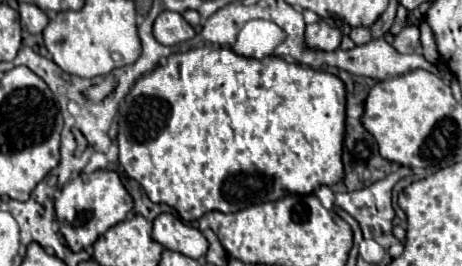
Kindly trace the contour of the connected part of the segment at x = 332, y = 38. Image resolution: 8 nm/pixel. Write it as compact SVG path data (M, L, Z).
M316 22L316 24L308 24L306 32L306 46L314 48L314 50L324 50L324 52L332 52L340 46L342 34L336 28L330 28L326 22Z

